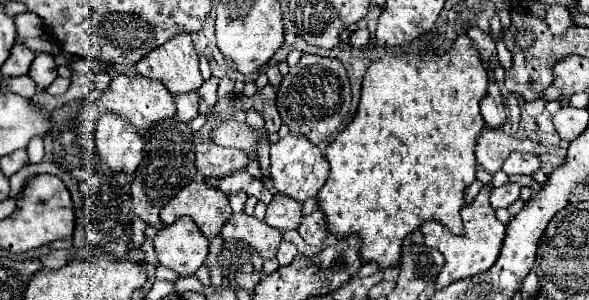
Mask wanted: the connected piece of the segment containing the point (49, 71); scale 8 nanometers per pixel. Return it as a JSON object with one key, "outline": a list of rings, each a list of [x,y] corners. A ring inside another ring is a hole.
{"outline":[[[36,53],[36,59],[30,67],[30,77],[36,81],[40,89],[46,89],[58,77],[54,57],[50,53]]]}

